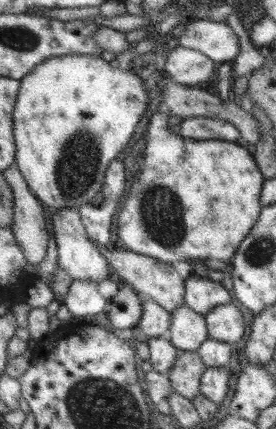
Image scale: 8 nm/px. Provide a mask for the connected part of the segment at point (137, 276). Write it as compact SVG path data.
M87 236L87 240L89 240L89 242L99 250L99 254L111 264L115 274L126 281L126 285L130 286L137 294L154 300L167 310L167 312L171 312L175 307L183 304L185 295L184 278L176 272L172 264L126 251L121 247L110 252L107 246L99 245L99 243L93 241L91 237Z

